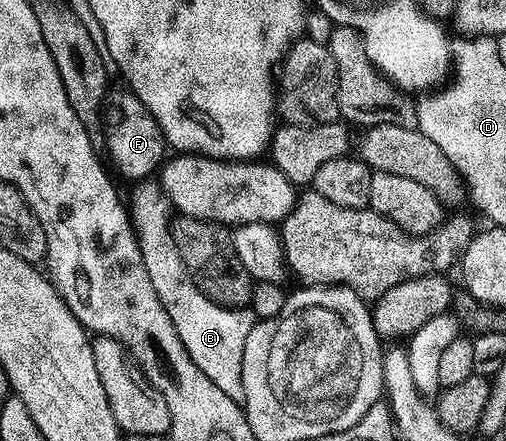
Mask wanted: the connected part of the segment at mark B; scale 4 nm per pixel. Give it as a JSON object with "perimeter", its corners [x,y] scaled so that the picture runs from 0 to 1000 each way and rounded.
{"perimeter":[[[277,408],[261,431],[261,494],[271,524],[271,540],[281,571],[281,590],[296,637],[304,642],[304,662],[312,662],[312,680],[320,680],[320,698],[328,698],[328,717],[352,744],[352,762],[375,798],[375,816],[407,844],[407,853],[437,889],[447,889],[455,907],[480,914],[478,880],[478,796],[486,791],[486,762],[494,762],[494,744],[510,723],[496,701],[472,707],[439,707],[437,696],[405,671],[383,644],[383,635],[368,617],[360,599],[360,580],[352,580],[352,562],[344,556],[340,533],[342,469],[316,415],[308,408]]]}

